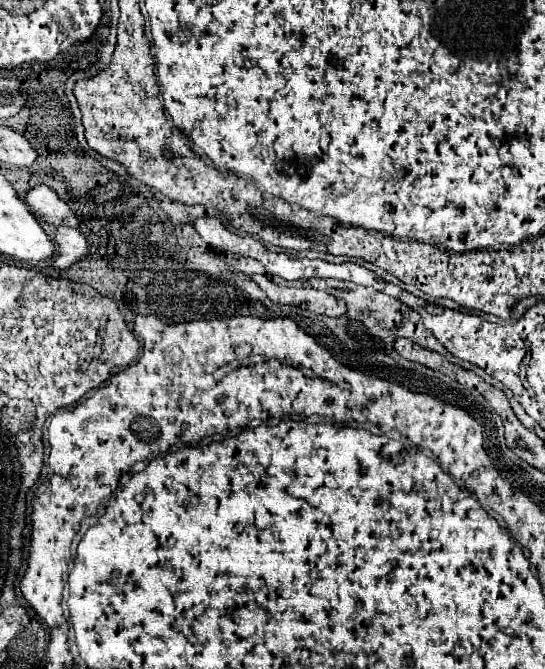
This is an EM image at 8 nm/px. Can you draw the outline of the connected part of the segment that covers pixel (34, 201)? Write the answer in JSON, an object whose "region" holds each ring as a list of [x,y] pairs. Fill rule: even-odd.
{"region":[[[45,184],[31,188],[25,196],[25,204],[37,218],[45,220],[47,224],[71,226],[71,228],[75,228],[79,224],[77,216],[71,212],[71,208],[55,194],[55,190],[51,190]]]}

